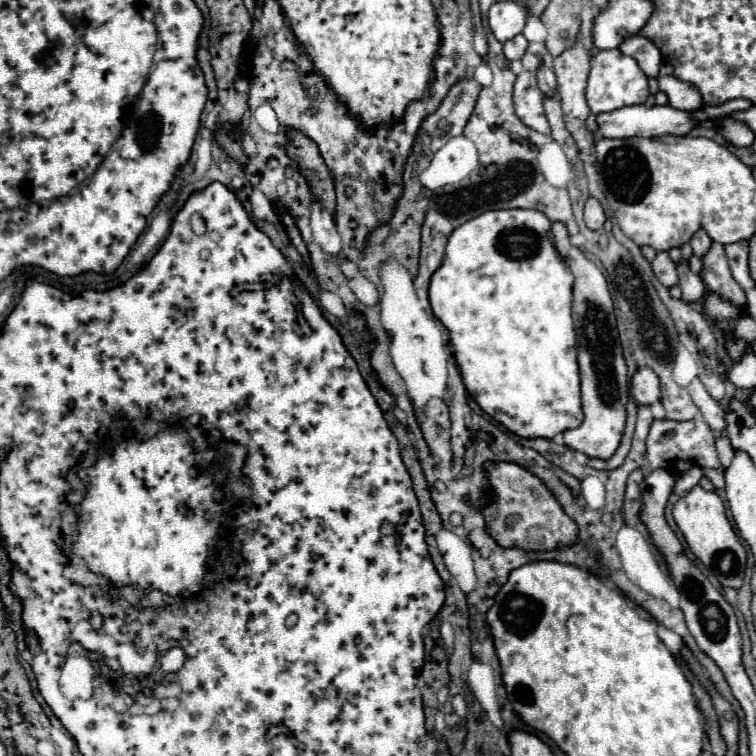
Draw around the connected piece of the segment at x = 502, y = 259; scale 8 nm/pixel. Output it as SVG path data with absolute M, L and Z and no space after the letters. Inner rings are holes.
M487 210L459 228L455 228L449 236L445 260L431 278L429 288L429 300L433 314L445 324L451 336L451 344L455 350L455 360L459 366L459 372L463 376L463 384L467 392L473 396L473 400L483 408L485 414L489 414L493 420L501 422L507 430L521 438L555 438L557 434L563 434L569 428L577 428L583 422L583 410L581 410L581 390L579 390L579 366L577 366L577 348L575 348L575 328L571 318L571 304L573 304L573 276L565 262L559 258L553 242L551 242L551 222L549 218L539 210Z

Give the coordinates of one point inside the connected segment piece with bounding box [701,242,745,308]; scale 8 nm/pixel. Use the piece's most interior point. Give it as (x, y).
(716, 274)

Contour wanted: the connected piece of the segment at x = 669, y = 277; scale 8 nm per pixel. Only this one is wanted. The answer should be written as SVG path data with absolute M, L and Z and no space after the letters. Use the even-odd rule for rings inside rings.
M657 252L655 260L651 262L655 276L659 278L659 282L667 288L671 288L673 284L677 284L677 270L675 270L675 262L669 258L667 252Z

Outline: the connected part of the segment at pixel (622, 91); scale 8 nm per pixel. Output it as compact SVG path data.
M617 48L607 50L607 52L597 52L591 58L591 72L589 72L589 82L587 82L587 104L591 112L611 112L623 106L631 104L645 104L649 96L649 86L647 86L647 76L635 62L635 58L629 58L621 54Z

